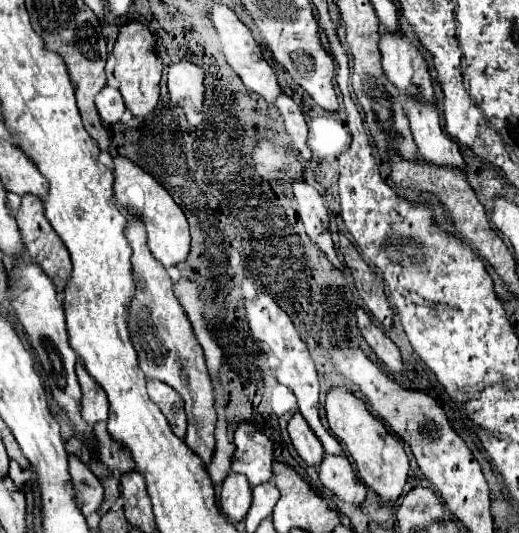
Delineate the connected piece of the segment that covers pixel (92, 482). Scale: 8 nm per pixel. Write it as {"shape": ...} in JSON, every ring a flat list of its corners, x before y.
{"shape":[[69,453,69,475,73,479,77,505,81,507,81,513,87,517,99,509,103,501,103,487,99,479,93,475,93,471,77,455,71,453]]}

